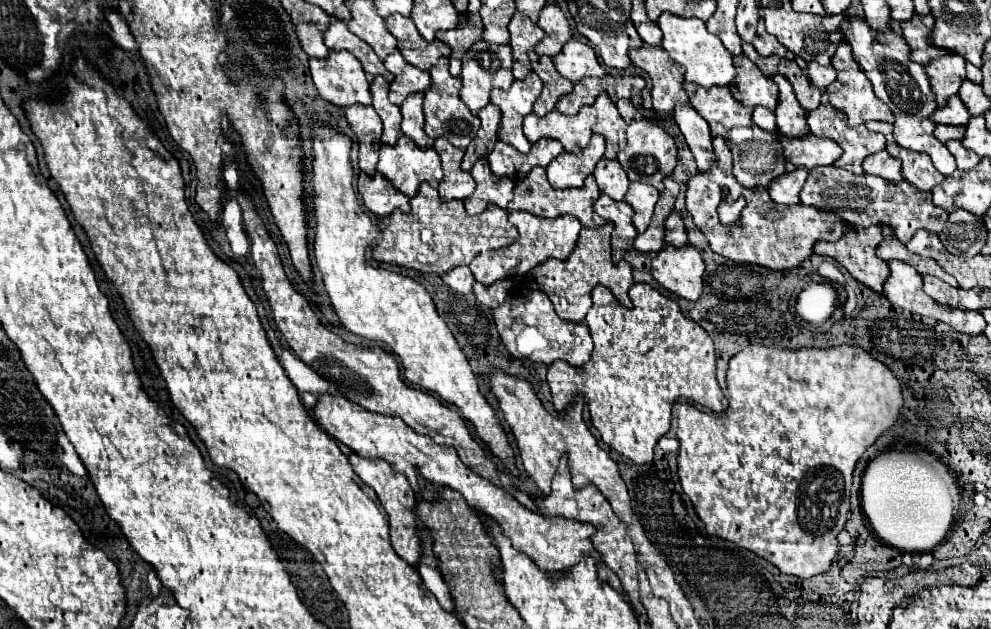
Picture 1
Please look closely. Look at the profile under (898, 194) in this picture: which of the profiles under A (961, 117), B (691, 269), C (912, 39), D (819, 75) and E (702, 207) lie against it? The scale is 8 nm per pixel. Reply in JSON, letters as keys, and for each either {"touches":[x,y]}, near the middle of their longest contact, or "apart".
{"A":"apart","B":"apart","C":"apart","D":"apart","E":{"touches":[822,210]}}

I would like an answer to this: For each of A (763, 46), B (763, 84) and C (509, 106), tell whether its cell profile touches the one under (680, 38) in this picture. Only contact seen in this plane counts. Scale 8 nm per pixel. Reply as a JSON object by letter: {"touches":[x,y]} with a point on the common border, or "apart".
{"A":"apart","B":{"touches":[735,70]},"C":"apart"}

